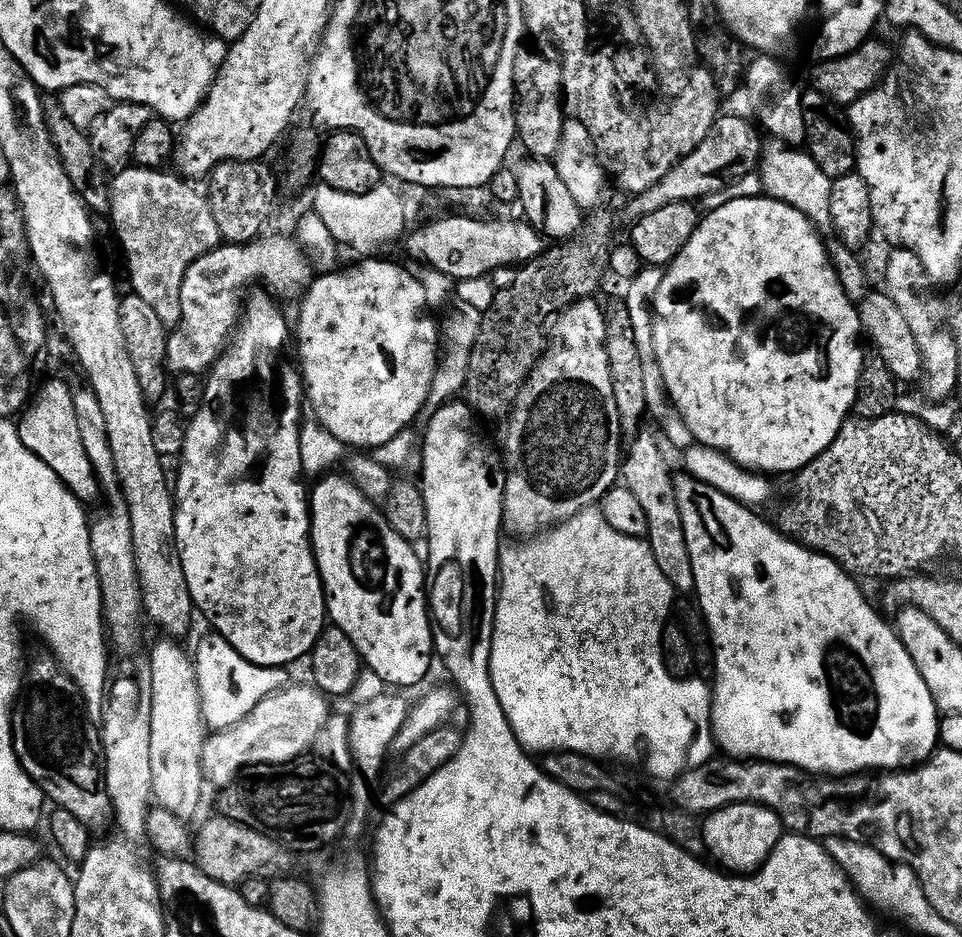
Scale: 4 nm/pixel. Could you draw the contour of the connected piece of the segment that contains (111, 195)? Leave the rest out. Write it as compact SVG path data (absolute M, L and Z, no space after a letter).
M129 166L127 168L119 169L111 177L108 185L108 206L106 209L107 215L112 215L112 228L116 231L116 236L120 239L120 248L124 251L124 256L128 259L128 268L132 271L132 286L131 291L143 301L151 305L151 309L158 314L162 323L165 326L176 326L180 321L180 291L182 290L183 276L187 272L187 268L193 263L200 255L206 254L216 245L221 243L220 231L217 224L214 222L214 214L210 214L210 206L208 205L208 197L203 191L200 192L196 188L191 188L187 179L181 178L175 171L169 170L164 172L159 167L141 167L141 166Z

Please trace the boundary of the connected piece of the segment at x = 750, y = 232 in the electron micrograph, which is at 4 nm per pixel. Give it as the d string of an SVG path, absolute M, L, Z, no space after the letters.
M761 194L759 196L733 196L715 205L712 213L699 221L689 240L670 264L663 269L658 290L652 299L653 350L661 371L667 398L679 412L693 437L708 432L706 443L717 448L735 464L761 474L789 472L795 474L807 468L812 460L838 434L844 421L849 419L860 373L862 347L856 339L862 336L857 305L842 290L828 260L828 250L820 232L794 206Z

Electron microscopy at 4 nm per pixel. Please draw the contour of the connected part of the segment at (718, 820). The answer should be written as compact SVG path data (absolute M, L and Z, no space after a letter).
M759 802L725 804L723 808L707 813L703 820L702 840L704 836L705 846L725 864L725 869L736 874L755 873L782 835L781 817Z

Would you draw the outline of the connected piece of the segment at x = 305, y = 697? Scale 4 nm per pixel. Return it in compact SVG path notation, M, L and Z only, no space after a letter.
M312 686L280 691L263 696L254 710L246 714L246 718L205 739L204 747L200 750L202 767L206 776L217 786L231 785L237 779L235 776L239 774L240 768L247 764L287 764L295 761L299 752L307 753L311 749L315 734L322 729L330 713L329 701Z

